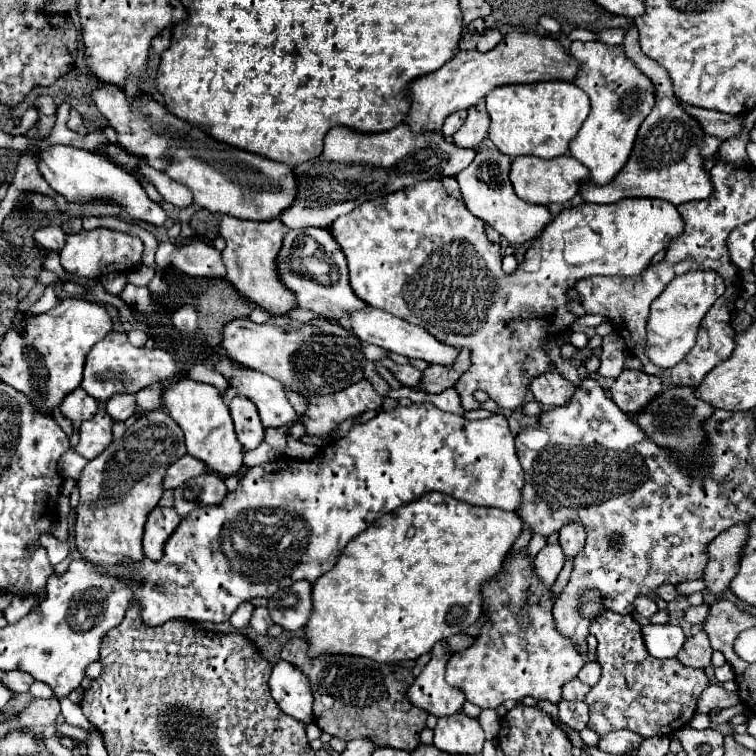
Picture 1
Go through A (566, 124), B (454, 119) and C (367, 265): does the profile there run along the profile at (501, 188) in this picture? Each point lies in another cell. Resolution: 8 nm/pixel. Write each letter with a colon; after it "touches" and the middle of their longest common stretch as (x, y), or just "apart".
A: touches (502, 152)
B: apart
C: touches (473, 213)

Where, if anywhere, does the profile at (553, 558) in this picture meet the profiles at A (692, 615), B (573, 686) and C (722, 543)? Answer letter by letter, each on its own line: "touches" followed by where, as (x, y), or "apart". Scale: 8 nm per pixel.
A: apart
B: apart
C: apart

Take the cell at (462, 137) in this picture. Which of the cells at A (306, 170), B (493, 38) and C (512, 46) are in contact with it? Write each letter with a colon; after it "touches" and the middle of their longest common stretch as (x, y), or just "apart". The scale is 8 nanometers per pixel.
A: touches (462, 147)
B: apart
C: touches (476, 103)

